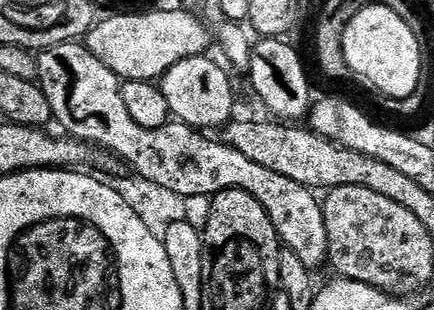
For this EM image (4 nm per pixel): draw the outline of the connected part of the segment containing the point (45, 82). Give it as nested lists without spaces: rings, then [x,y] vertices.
[[[67,41],[58,47],[50,47],[49,49],[39,50],[36,58],[36,75],[40,90],[46,95],[46,99],[50,99],[50,111],[54,118],[55,124],[61,125],[63,132],[67,136],[76,138],[77,141],[83,141],[93,147],[101,145],[104,149],[113,149],[126,164],[129,165],[131,172],[139,177],[145,177],[153,183],[158,183],[161,187],[166,187],[167,190],[176,192],[180,197],[193,197],[194,195],[202,195],[203,197],[212,197],[215,194],[226,191],[227,189],[241,189],[250,195],[254,195],[254,199],[258,199],[258,203],[262,203],[262,207],[266,207],[266,211],[270,215],[270,219],[276,228],[276,234],[280,237],[281,242],[287,249],[296,253],[302,263],[310,270],[319,270],[320,264],[325,264],[328,261],[328,236],[326,235],[326,219],[324,218],[324,207],[321,198],[317,196],[313,190],[308,189],[302,183],[294,183],[294,179],[286,179],[286,175],[278,175],[278,171],[270,171],[270,167],[262,167],[258,163],[254,163],[254,159],[246,159],[246,155],[242,155],[242,151],[234,151],[234,147],[225,145],[223,140],[216,139],[211,141],[211,136],[205,135],[199,129],[193,129],[191,125],[185,125],[183,121],[175,119],[169,120],[167,125],[158,127],[157,129],[147,129],[146,127],[138,127],[138,123],[134,123],[133,117],[130,116],[130,111],[126,111],[126,102],[122,100],[120,87],[122,84],[121,78],[116,76],[114,71],[110,71],[110,67],[106,67],[106,63],[102,63],[88,49],[87,44],[77,43],[75,41]]]

